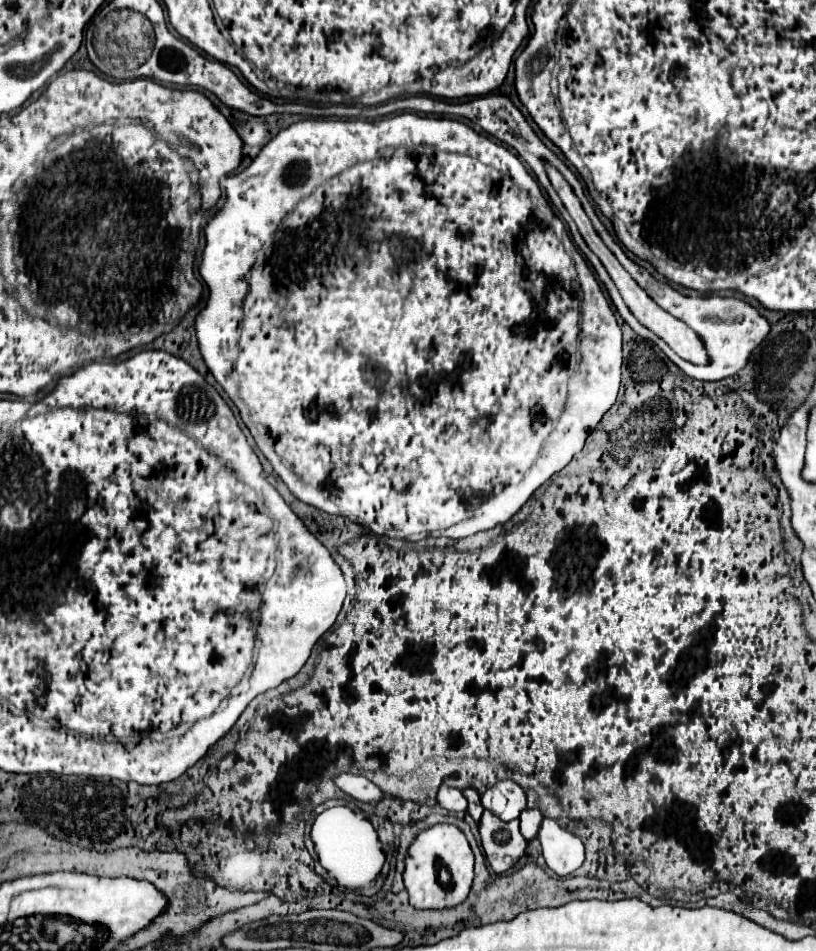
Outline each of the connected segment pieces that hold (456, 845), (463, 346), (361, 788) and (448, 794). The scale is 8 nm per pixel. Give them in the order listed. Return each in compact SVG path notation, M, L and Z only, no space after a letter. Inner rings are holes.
M437 823L421 831L409 845L405 855L403 883L409 893L409 903L415 909L445 909L459 905L473 883L473 851L465 833L451 823Z
M412 112L392 115L379 121L305 119L279 131L245 171L225 177L221 181L221 189L225 191L225 203L203 227L205 249L201 255L199 273L207 283L209 299L205 311L199 311L195 317L199 351L217 383L239 409L241 419L253 435L259 451L299 501L325 513L343 515L379 536L411 542L430 537L466 538L477 531L507 523L545 481L561 471L573 459L573 455L583 449L587 435L615 403L623 363L621 327L617 325L617 319L594 272L523 163L507 147L493 143L489 137L479 135L465 123L448 117L419 117ZM357 233L363 237L351 239ZM339 241L351 241L351 245L347 243L345 247L335 247L333 251L331 245ZM327 247L331 247L331 251L321 255ZM317 255L321 255L319 263L313 265L313 275L317 277L303 275L303 271L311 269L311 263L315 263L313 259L317 259Z
M341 773L333 779L333 783L347 795L351 795L357 801L363 803L377 803L383 799L383 793L379 791L379 787L375 787L375 783L371 783L367 777L363 775L353 775L353 773Z
M441 785L439 791L437 791L437 803L447 809L447 811L453 811L453 813L461 813L461 811L467 811L467 799L463 797L463 793L455 787L449 787L449 785Z

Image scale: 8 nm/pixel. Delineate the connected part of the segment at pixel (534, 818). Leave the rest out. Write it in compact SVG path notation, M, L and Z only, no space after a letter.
M525 809L525 811L521 811L521 817L519 817L519 821L521 821L521 835L525 839L537 837L537 829L541 825L541 819L543 819L543 815L541 815L539 809Z

